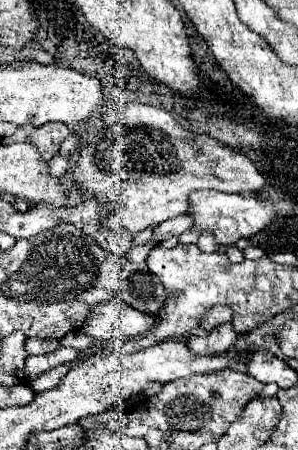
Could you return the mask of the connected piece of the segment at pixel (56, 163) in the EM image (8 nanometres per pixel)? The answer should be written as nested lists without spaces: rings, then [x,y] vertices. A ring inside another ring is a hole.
[[[55,154],[55,156],[49,160],[49,164],[51,164],[51,174],[53,174],[53,176],[61,176],[61,174],[67,170],[67,166],[69,166],[69,158],[71,158],[71,154]]]

